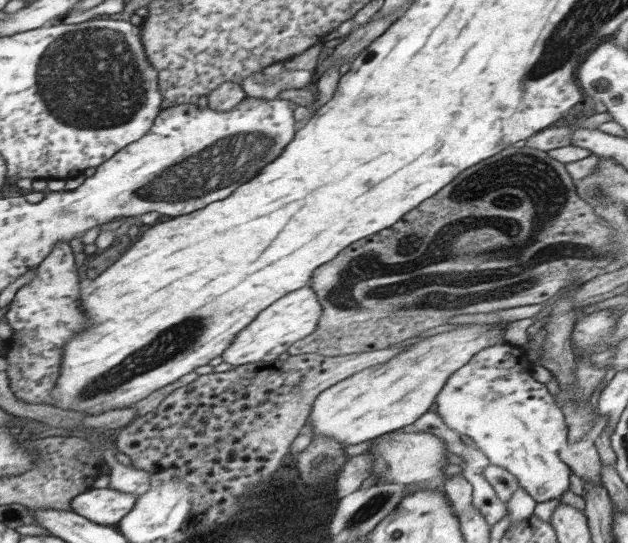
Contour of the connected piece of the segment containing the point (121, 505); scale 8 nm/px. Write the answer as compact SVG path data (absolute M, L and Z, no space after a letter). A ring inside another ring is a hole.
M110 487L90 489L75 496L72 510L80 516L101 525L119 523L134 508L136 494L116 491Z

